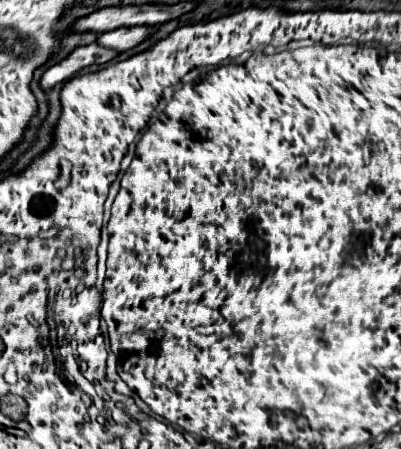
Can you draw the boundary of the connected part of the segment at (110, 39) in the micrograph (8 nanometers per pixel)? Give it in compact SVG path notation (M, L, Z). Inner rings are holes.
M139 25L139 27L119 27L115 31L105 31L103 35L99 35L97 43L101 47L107 49L115 49L115 51L129 51L133 47L137 47L139 43L143 43L147 37L151 37L157 29L155 27L147 27L147 25Z

